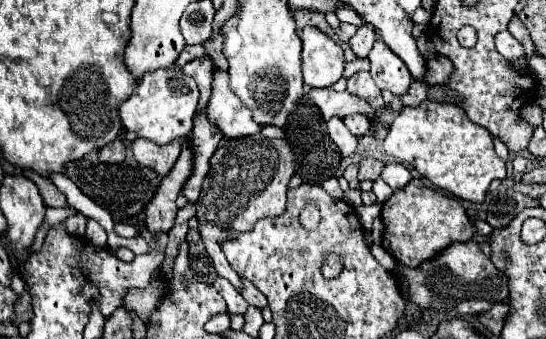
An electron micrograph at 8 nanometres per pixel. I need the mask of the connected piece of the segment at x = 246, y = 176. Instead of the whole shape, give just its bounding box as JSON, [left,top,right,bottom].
[195,134,295,290]

